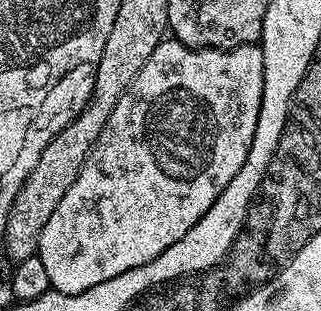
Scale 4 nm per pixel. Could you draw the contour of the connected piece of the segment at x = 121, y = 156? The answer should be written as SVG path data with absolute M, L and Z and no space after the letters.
M164 40L148 56L148 64L140 68L136 80L120 96L120 104L112 108L112 116L108 116L108 124L104 132L100 132L100 140L94 142L86 163L80 168L80 176L76 176L76 184L64 192L64 200L56 204L56 212L48 219L48 224L40 232L37 258L44 264L44 272L48 272L51 291L60 294L79 294L88 292L88 288L96 288L96 284L104 284L104 280L112 280L112 276L120 276L120 272L128 272L132 268L140 268L140 264L148 264L160 256L176 240L183 238L193 226L201 220L204 212L212 208L212 204L232 184L232 176L244 168L244 160L248 160L248 148L252 148L252 136L256 136L256 124L260 116L260 104L264 92L264 56L261 45L237 46L231 50L197 50L177 40Z

